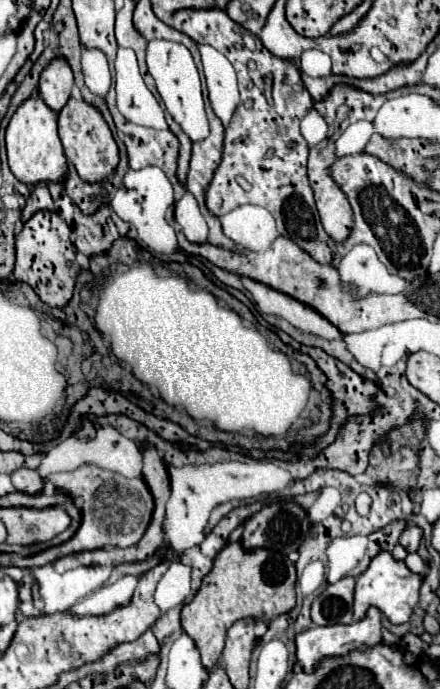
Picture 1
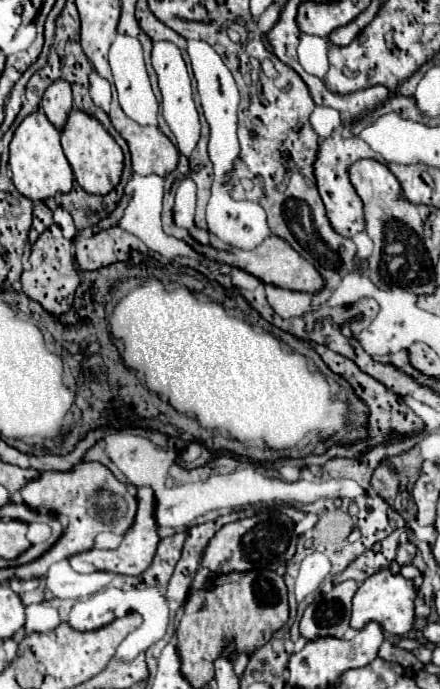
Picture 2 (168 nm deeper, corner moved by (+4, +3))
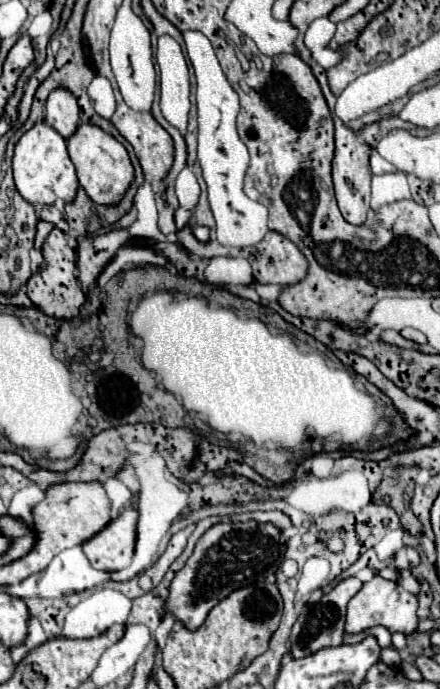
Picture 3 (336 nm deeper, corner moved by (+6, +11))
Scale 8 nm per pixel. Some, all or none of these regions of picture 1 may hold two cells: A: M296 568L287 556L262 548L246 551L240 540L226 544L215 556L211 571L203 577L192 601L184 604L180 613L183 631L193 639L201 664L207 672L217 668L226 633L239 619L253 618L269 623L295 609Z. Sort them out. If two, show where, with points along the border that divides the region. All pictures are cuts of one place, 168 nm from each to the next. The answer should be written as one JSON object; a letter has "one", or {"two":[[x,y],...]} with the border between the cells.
{"A":"one"}

